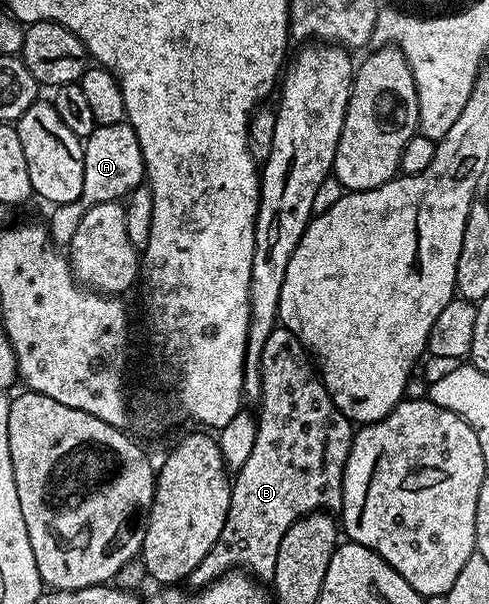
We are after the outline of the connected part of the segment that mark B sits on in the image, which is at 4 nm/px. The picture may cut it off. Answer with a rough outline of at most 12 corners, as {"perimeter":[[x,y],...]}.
{"perimeter":[[297,333],[262,355],[256,447],[190,573],[273,578],[298,518],[342,508],[356,429]]}

